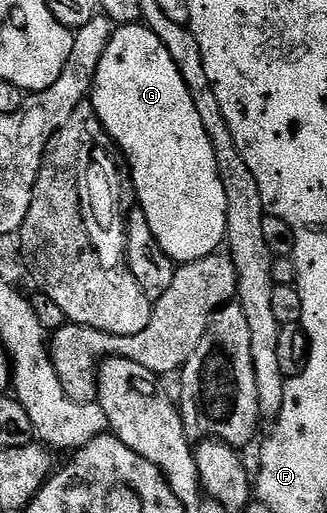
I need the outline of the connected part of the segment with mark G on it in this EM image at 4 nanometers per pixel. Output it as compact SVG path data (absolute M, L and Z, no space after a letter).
M145 23L123 24L115 27L114 32L110 35L108 46L100 58L100 66L96 66L96 78L93 88L90 89L88 100L89 103L94 105L104 130L114 139L119 152L126 157L130 179L134 182L137 207L144 210L144 218L148 218L148 226L152 226L152 234L156 234L156 242L160 242L160 250L164 250L164 254L172 257L175 265L178 266L191 264L205 256L215 255L221 249L218 247L223 247L226 239L226 195L224 194L224 182L220 178L214 147L208 138L208 130L204 130L204 122L200 122L200 114L196 111L196 102L192 102L192 94L188 90L180 70L176 66L176 62L172 62L172 54L168 54L164 42L160 42L160 38L156 38L156 34L150 28L147 28Z

